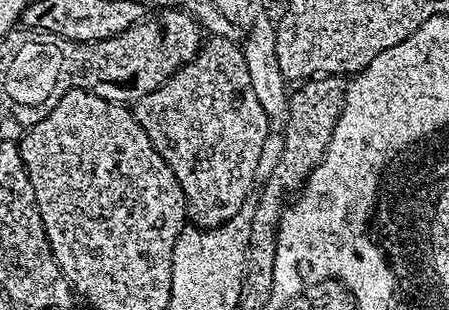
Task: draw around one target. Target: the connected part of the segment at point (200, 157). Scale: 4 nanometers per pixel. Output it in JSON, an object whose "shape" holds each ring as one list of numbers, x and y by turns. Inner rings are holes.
{"shape":[[214,35,206,39,206,43,204,40,198,46,197,54,194,58,190,59,188,63,183,64,163,85,159,85,159,89,155,89,143,96,142,99,136,100,131,107,133,119,143,129,143,133,147,133,147,137,151,141,151,145,159,153,159,157,163,160,169,159,169,163,173,164,175,177,179,181,181,191,185,194,185,213,188,214,190,211,193,211,193,215,188,218,188,222,197,229,221,227,231,217,235,217,241,211,246,210,247,204,251,199,251,196,249,197,249,190,252,189,253,182,257,179,257,166,261,163,261,154,265,151,265,145,267,146,270,142,269,132,271,130,270,119,264,111,263,106,260,105,259,99,255,97,255,91,251,87,251,78,248,73,247,63,244,61,242,48,237,43,236,45,233,44,234,40,229,37,225,38]]}

